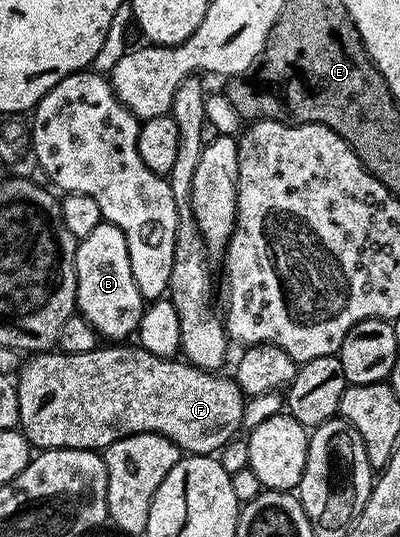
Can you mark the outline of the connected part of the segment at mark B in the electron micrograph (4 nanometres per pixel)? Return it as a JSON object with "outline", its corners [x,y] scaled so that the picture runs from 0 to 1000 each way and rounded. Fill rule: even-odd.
{"outline":[[[255,413],[228,436],[200,441],[188,473],[193,512],[190,579],[243,620],[273,637],[313,637],[340,620],[365,561],[353,557],[348,533],[328,512],[328,473],[308,428]]]}

